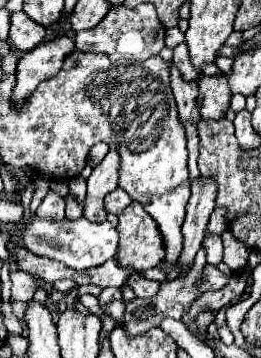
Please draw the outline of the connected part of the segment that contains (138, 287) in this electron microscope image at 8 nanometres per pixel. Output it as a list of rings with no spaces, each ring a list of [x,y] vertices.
[[[136,272],[130,274],[128,284],[130,284],[130,288],[134,290],[134,294],[136,294],[136,296],[142,296],[142,298],[156,296],[158,290],[160,290],[160,282],[156,282],[156,280],[144,280],[144,278],[140,278]]]

